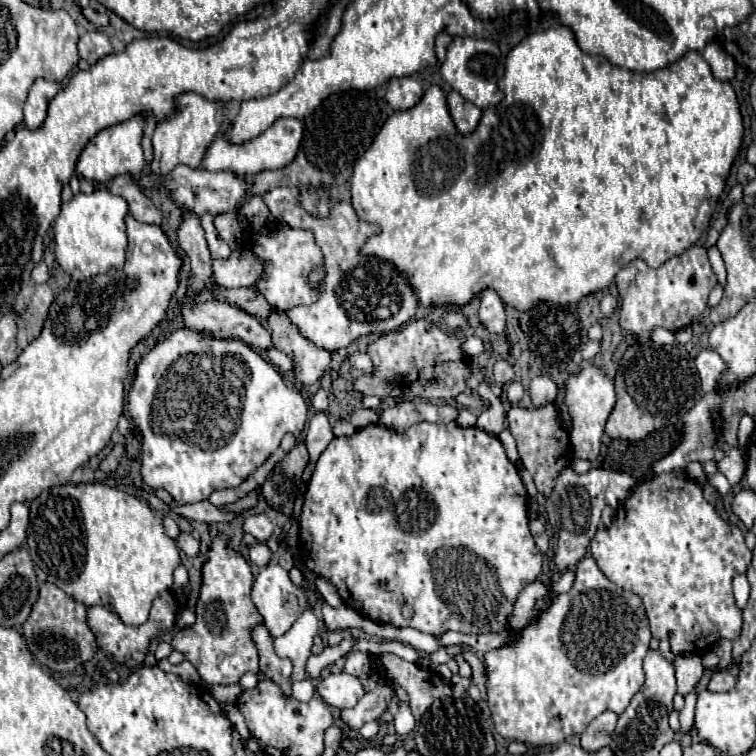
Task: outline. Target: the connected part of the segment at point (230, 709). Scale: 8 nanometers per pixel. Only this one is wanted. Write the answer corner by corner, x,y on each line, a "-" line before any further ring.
222,703
222,711
224,711
226,717
234,723
234,727
238,729
238,733
240,733
244,739
248,739
248,729
246,729
246,723
244,723
238,707
236,707
234,703

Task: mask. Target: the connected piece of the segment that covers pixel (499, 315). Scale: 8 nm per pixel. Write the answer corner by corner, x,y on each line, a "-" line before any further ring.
484,289
478,295
480,299
480,323
490,331
490,335
502,335
506,329
504,303
494,289

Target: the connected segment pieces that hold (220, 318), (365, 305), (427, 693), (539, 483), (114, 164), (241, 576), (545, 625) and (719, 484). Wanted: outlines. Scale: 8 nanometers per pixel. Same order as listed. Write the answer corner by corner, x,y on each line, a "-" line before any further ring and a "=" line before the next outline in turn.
204,301
200,305
192,303
192,305
184,305
182,307
182,317
184,317
184,325
196,333
202,333
202,335
208,335
208,337
232,337
232,339
240,339
252,347
256,347
258,351
266,351
270,347
274,347
272,343
272,335
270,331
252,315
248,315
246,311
234,307
234,305
228,305
226,301
=
276,187
264,193
264,201
276,221
286,223
292,229
308,229
314,233
316,243
322,249
326,263
324,291
320,299
308,307
294,307
288,311
290,321
300,329
300,333
312,339
318,347
328,351
346,349
348,343
364,335
386,335
416,317
418,295
410,281
390,263
376,255
364,255
364,243
380,233
380,227
368,221
362,221
350,201
340,201
332,209
328,219
312,219
300,205
298,194
301,187
=
384,653
382,661
388,677
408,691
410,707
416,719
424,715
424,711
432,705
434,699
452,695
450,685
434,671
420,669
416,667
416,663
408,663
392,653
=
548,405
544,409
510,407
506,417
508,417
508,429
516,439
522,465
534,477
536,489
548,495
548,491
552,491
552,483
556,475
568,465
568,453
570,453
570,439
568,439
568,433
560,427
556,407
554,405
=
134,115
128,121
108,127
100,131
82,151
78,165
76,165
76,175
80,179
90,179
90,181
110,181
112,177
118,175
140,175
142,167
146,165
144,161
144,151
142,151
142,137
144,137
144,125
148,123
146,115
=
218,535
212,541
212,549
208,551
208,561
202,567
202,575
204,583
196,605
196,623
180,629
172,637
170,645
198,669
206,687
232,685
238,683
246,671
260,673
258,651
248,633
252,625
262,621
250,599
252,571
240,553
228,549
226,537
=
584,557
578,565
576,565
576,579
574,579
574,585
568,593
564,595
558,595
554,599
554,603
538,615
536,621
532,621
528,627
524,627
516,641
500,647
500,649
494,649
494,651
488,651
484,655
484,665
486,665
486,675
488,675
488,681
486,681
486,689
488,689
488,707
490,707
490,713
492,713
492,721
494,721
494,727
496,731
506,737
506,739
512,739
512,741
522,741
522,743
528,743
528,745
558,745
570,737
576,737
584,731
584,727
596,719
600,713
604,711
614,711
618,715
624,713
624,709
630,705
630,699
640,691
640,687
644,685
644,671
642,671
642,659
648,651
648,645
650,645
650,627
648,627
648,617
644,613
644,605
640,603
640,597
634,595
632,591
626,591
622,587
618,587
616,583
608,581
606,575
600,571
600,567
596,565
596,561
592,557
=
706,477
706,483
710,483
716,491
718,491
718,495
720,497
724,497
728,491
730,491
730,483
728,483
728,479
726,477

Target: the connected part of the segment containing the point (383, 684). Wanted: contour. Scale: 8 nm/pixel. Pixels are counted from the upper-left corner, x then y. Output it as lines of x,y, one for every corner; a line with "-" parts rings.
380,681
376,689
368,691
356,707
352,709
344,709
342,711
342,721
352,727
352,729
360,729
364,723
368,721
374,721
374,719
380,719
382,713
388,709
388,705
392,703
392,697
394,697
394,689
392,689
392,683
390,681

